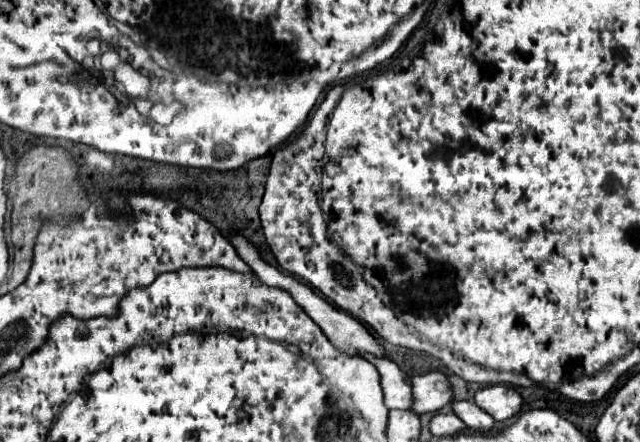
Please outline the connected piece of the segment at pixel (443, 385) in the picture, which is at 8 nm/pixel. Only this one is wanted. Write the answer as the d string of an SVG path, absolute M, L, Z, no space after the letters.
M431 371L425 375L413 375L411 391L413 391L411 411L417 415L435 413L447 403L451 403L451 385L447 377L439 371Z

